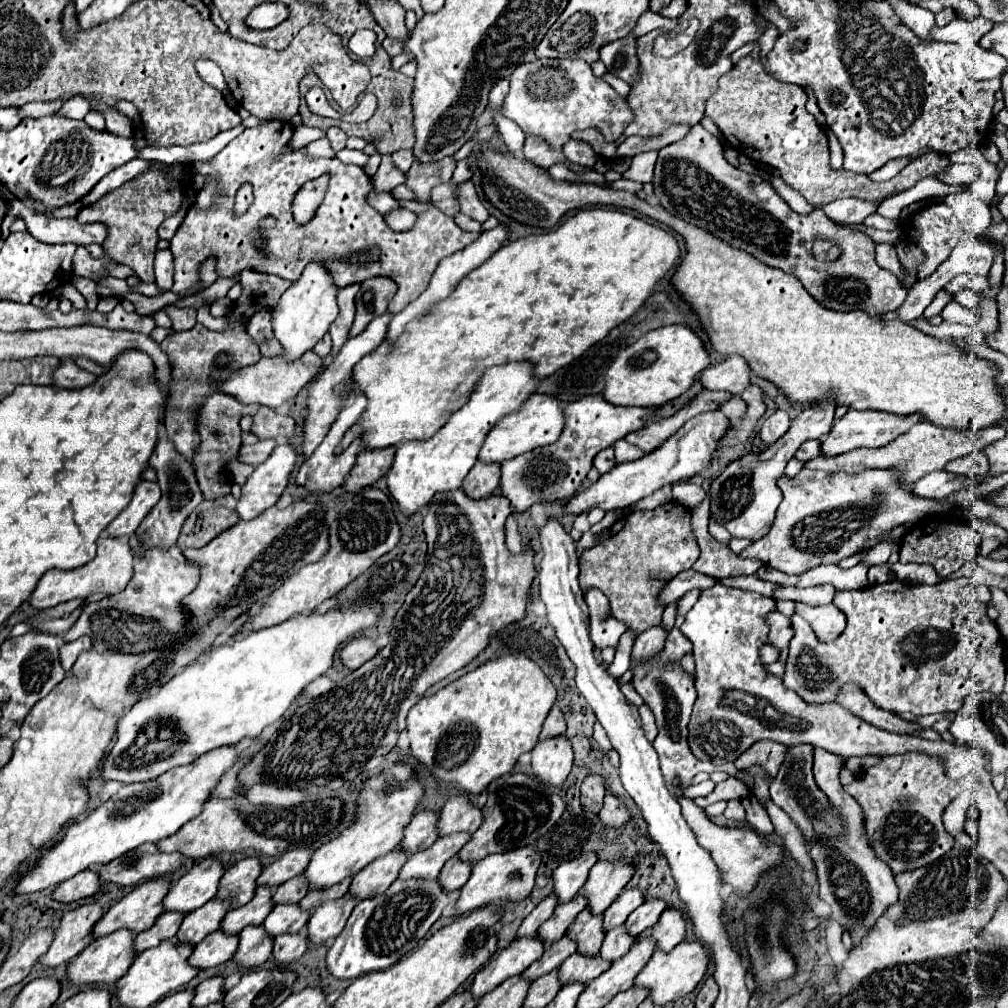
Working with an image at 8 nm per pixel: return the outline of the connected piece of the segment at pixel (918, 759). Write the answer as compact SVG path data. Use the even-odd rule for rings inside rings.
M922 751L886 755L878 765L866 769L846 785L846 791L864 807L868 841L894 873L924 867L954 845L952 835L942 825L942 813L958 797L960 787L944 775L940 759ZM920 817L924 821L918 821Z

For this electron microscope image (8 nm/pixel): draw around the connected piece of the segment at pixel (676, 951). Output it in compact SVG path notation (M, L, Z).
M698 939L692 941L682 941L678 943L672 951L664 953L662 949L656 949L652 959L648 961L648 965L640 971L640 975L636 977L636 987L648 987L650 989L650 999L656 1005L664 1005L670 1003L674 999L684 997L686 993L694 991L696 985L704 979L706 971L708 971L708 951L704 949L704 945Z

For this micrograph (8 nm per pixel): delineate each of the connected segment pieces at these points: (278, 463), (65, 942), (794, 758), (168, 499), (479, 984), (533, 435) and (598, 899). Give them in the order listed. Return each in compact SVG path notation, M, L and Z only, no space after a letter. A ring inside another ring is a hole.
M284 443L278 445L272 455L254 469L254 473L242 485L242 495L236 503L236 513L242 521L258 517L280 499L294 463L296 451L292 445Z
M86 903L68 911L62 917L60 927L56 929L56 937L40 963L56 967L74 959L88 943L92 943L92 927L102 915L104 909L98 903Z
M796 745L796 747L788 747L788 755L784 757L784 763L780 765L778 775L772 779L770 783L770 797L772 801L782 807L790 819L802 829L804 837L840 837L842 835L842 819L838 817L838 813L834 811L834 807L830 805L828 797L818 789L818 785L814 783L812 777L812 745Z
M160 435L160 439L158 439L158 443L156 443L156 447L154 447L154 453L152 453L152 457L150 457L150 467L156 471L156 483L160 485L160 491L162 491L162 497L160 497L160 501L152 507L152 511L144 517L144 521L140 523L140 527L138 527L138 539L142 541L142 545L144 545L144 549L142 549L142 553L146 551L146 549L150 549L150 547L154 547L154 545L158 545L158 547L172 547L172 545L176 545L176 539L178 539L178 535L180 535L180 529L182 529L182 523L186 521L186 517L192 513L192 509L198 505L198 503L202 503L202 491L200 491L200 487L198 487L198 483L196 483L196 477L194 477L194 469L192 469L192 463L188 463L188 459L184 459L178 451L176 451L176 447L172 447L172 441L170 439L166 439L164 435Z
M534 935L532 939L514 939L506 949L498 953L482 971L476 973L472 983L472 993L482 997L492 991L500 981L506 981L522 971L526 971L544 953L544 941Z
M532 395L528 397L528 403L512 415L506 415L492 427L488 433L488 439L484 439L484 445L480 449L482 463L502 463L508 459L514 459L526 451L532 451L542 445L550 445L560 437L560 431L564 427L564 403L560 403L556 397L550 395Z
M628 859L598 861L590 869L590 877L582 887L582 893L588 897L590 911L594 915L604 913L612 905L612 901L622 893L634 871L636 867Z

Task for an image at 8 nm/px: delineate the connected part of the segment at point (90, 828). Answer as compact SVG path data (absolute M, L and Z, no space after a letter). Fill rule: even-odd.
M220 747L216 751L208 751L208 755L202 755L194 763L174 767L172 771L166 771L148 783L124 785L86 819L70 823L64 837L46 853L42 853L28 873L20 875L14 887L14 895L36 893L54 887L78 871L96 869L104 863L110 863L112 859L136 849L142 843L156 843L170 837L202 811L204 801L212 795L220 777L238 761L238 755L240 753L236 747Z

